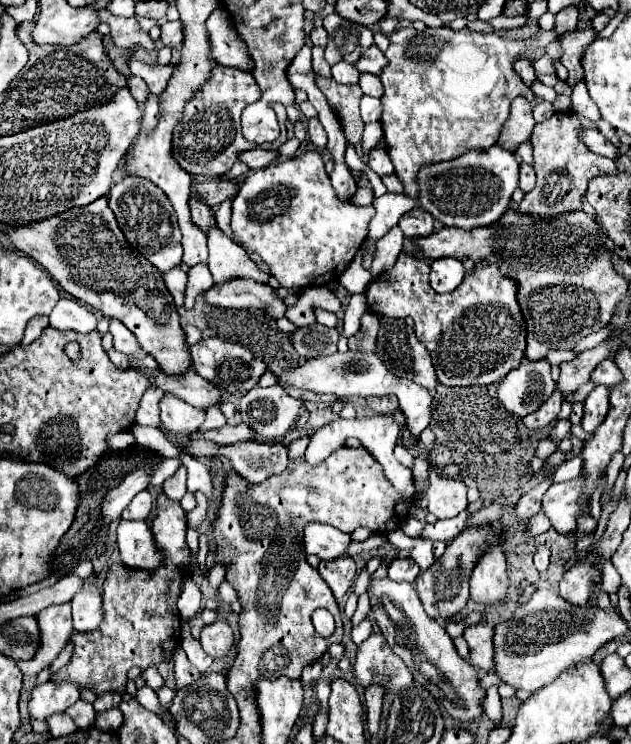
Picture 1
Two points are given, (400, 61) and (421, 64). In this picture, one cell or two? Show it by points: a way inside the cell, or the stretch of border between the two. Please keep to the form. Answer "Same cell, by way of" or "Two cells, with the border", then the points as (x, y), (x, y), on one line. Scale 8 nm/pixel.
Same cell, by way of (410, 65)

